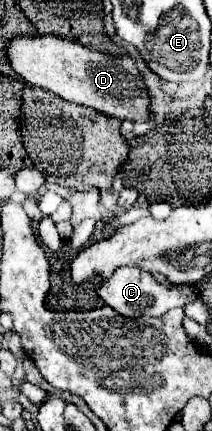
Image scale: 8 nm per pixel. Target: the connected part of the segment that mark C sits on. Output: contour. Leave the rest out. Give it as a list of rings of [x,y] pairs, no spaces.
[[[120,267],[108,281],[104,281],[98,287],[98,295],[104,299],[106,305],[110,305],[114,311],[118,311],[124,317],[160,317],[166,311],[174,307],[184,307],[186,303],[196,299],[196,289],[188,285],[160,285],[150,273],[142,271],[140,267]]]

